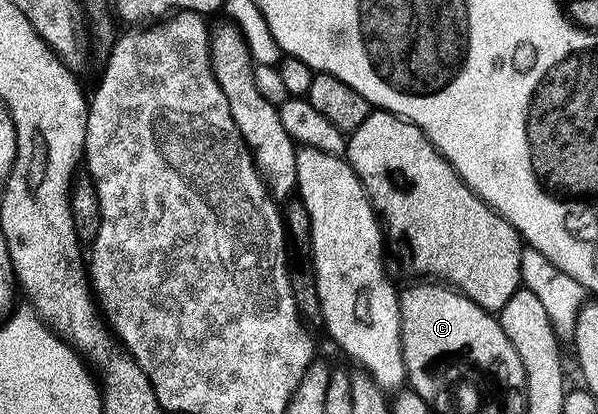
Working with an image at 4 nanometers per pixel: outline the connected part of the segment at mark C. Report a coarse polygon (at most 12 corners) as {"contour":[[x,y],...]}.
{"contour":[[444,282],[401,288],[410,389],[441,350],[514,355],[500,319]]}

